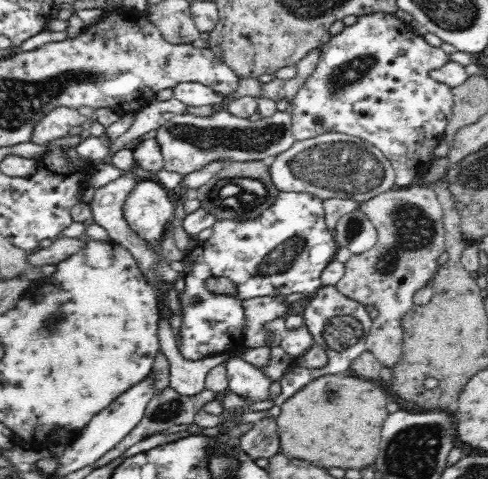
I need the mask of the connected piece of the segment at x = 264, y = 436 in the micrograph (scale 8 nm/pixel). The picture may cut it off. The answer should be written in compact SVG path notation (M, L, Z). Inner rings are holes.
M275 419L255 423L254 428L239 438L238 446L254 462L279 454L280 440Z

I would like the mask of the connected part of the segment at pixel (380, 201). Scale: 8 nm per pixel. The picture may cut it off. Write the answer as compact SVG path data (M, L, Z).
M425 184L395 188L365 201L361 210L366 213L377 229L376 244L366 252L352 255L345 263L344 276L335 284L337 291L346 298L355 300L362 306L374 308L374 320L366 337L367 350L374 353L383 366L394 366L403 352L402 318L414 308L414 294L422 290L422 286L430 285L438 272L438 258L446 252L445 227L443 224L443 208L435 190Z

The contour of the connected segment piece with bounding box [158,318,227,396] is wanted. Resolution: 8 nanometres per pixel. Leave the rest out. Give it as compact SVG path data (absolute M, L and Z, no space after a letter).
M160 318L158 336L161 353L169 362L169 385L180 394L195 395L205 389L205 378L211 368L226 360L227 354L208 355L200 360L188 360L178 348L169 321Z

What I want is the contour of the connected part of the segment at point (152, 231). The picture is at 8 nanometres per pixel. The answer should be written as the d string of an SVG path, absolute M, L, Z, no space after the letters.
M144 178L138 181L128 193L122 207L122 216L132 233L136 233L139 240L143 240L149 248L153 249L155 258L161 262L169 262L162 253L162 240L174 217L175 200L169 191L159 180Z

